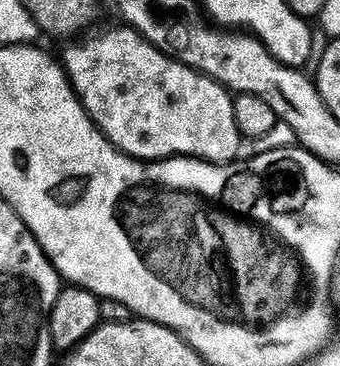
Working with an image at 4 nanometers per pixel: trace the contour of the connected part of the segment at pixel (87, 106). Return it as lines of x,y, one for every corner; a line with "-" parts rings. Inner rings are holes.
130,27
123,29
111,29
108,33
103,33
100,37
95,37
92,41
83,41
80,45
71,45
61,56
61,64
67,74
68,81
71,82
71,88
74,89
79,102
83,104
83,110
87,116
95,122
95,128
115,146
121,153
141,161
161,161
168,157
196,157
201,161
213,161
223,163
228,160
231,149
235,149
241,142
241,134
237,123
235,122
235,102
232,94
224,89
219,82
214,81
212,77
206,77
199,70
191,68
190,65
182,65
174,56
168,55
158,45
152,45
145,40
143,36
136,33

